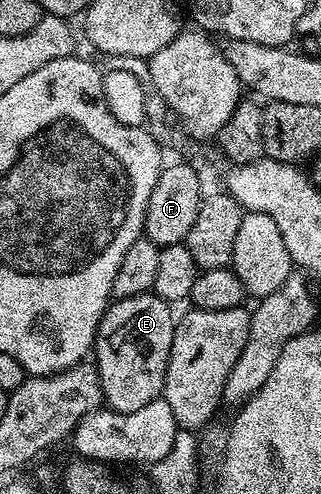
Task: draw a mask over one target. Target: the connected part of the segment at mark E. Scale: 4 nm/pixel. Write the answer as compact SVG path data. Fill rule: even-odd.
M154 292L115 300L108 305L99 323L93 360L110 411L133 414L133 410L143 409L162 395L175 333L173 312L172 305Z

